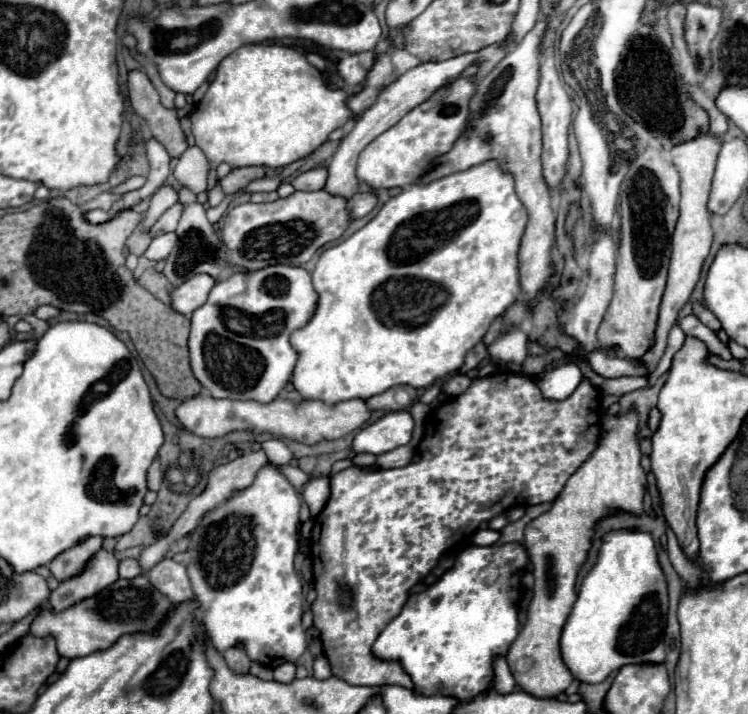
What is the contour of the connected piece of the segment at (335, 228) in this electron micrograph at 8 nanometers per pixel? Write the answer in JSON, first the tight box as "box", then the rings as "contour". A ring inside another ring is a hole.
{"box":[221,190,351,270],"contour":[[[327,190],[293,192],[287,198],[263,204],[241,204],[229,210],[221,224],[221,238],[235,266],[243,270],[259,270],[273,264],[305,264],[323,244],[343,236],[351,224],[347,198],[333,196]]]}

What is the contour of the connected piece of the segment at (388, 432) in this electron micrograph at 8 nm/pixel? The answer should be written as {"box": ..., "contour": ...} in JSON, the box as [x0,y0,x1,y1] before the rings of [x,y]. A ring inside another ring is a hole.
{"box":[353,412,413,456],"contour":[[[389,412],[377,422],[359,430],[353,440],[355,452],[371,452],[375,456],[391,452],[411,442],[413,418],[409,412]]]}

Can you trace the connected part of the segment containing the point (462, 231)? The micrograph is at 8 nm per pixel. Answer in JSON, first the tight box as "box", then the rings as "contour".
{"box":[291,160,527,406],"contour":[[[495,160],[483,162],[465,172],[455,172],[451,176],[433,180],[431,184],[425,184],[425,186],[413,184],[405,188],[401,194],[393,196],[387,204],[383,204],[383,208],[377,212],[377,216],[369,224],[365,224],[353,236],[349,236],[347,240],[339,242],[333,248],[327,248],[321,254],[313,272],[313,286],[319,294],[317,310],[313,318],[307,322],[307,326],[291,334],[291,344],[299,352],[299,362],[291,378],[291,384],[295,386],[295,390],[301,394],[303,400],[321,400],[333,406],[337,402],[351,400],[351,398],[367,400],[399,384],[407,384],[413,388],[427,388],[435,384],[437,380],[445,380],[447,376],[459,372],[459,368],[465,362],[465,354],[475,344],[481,342],[491,322],[499,318],[521,296],[519,272],[517,272],[517,250],[519,250],[521,236],[525,232],[525,224],[527,224],[527,210],[515,194],[513,176],[503,172]]]}

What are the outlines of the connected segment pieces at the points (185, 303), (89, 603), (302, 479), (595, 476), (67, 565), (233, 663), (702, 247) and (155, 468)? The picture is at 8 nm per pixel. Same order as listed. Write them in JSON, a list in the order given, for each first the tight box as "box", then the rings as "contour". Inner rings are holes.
[{"box":[173,274,217,316],"contour":[[[197,274],[193,278],[189,278],[185,284],[177,286],[173,290],[173,308],[185,316],[189,316],[193,310],[197,310],[201,304],[205,304],[211,288],[215,286],[217,280],[213,280],[213,276],[205,276],[205,274]]]},{"box":[31,574,177,658],"contour":[[[141,574],[133,580],[117,580],[97,596],[87,598],[59,614],[53,614],[47,602],[43,602],[39,616],[31,624],[31,632],[35,636],[47,636],[47,634],[55,636],[57,650],[61,656],[81,658],[93,652],[109,650],[125,634],[137,634],[137,632],[159,634],[159,630],[175,610],[177,604],[173,604],[165,594],[157,592],[157,588],[149,584],[147,574]]]},{"box":[281,464,309,490],"contour":[[[297,464],[281,466],[281,470],[283,470],[283,474],[287,476],[287,480],[293,484],[295,490],[301,490],[301,488],[307,484],[307,480],[309,480],[309,474],[305,474]]]},{"box":[505,412,647,698],"contour":[[[633,412],[623,418],[607,416],[603,420],[603,428],[607,430],[607,436],[599,442],[597,450],[567,480],[551,510],[535,518],[525,530],[525,548],[533,566],[535,586],[527,622],[523,624],[515,642],[509,646],[505,660],[517,686],[537,698],[555,698],[573,682],[571,672],[561,660],[559,636],[577,598],[575,580],[581,564],[587,558],[595,522],[617,508],[635,514],[643,512],[647,473],[643,472],[639,464],[642,454],[637,442],[637,416]]]},{"box":[49,538,103,582],"contour":[[[87,538],[85,542],[77,544],[75,548],[69,548],[65,552],[61,552],[51,564],[49,564],[49,570],[51,574],[63,582],[63,580],[69,580],[73,576],[79,576],[89,560],[93,560],[93,556],[103,548],[103,538]]]},{"box":[223,648,249,672],"contour":[[[229,648],[223,652],[223,658],[227,662],[227,666],[235,672],[247,672],[249,670],[249,656],[243,648]]]},{"box":[643,134,721,370],"contour":[[[701,134],[699,138],[683,142],[671,150],[671,160],[677,166],[679,176],[681,176],[681,204],[679,204],[677,228],[673,232],[673,254],[671,254],[671,264],[669,264],[669,280],[667,280],[667,288],[663,294],[657,332],[655,332],[657,338],[655,338],[655,346],[643,356],[643,364],[649,370],[653,370],[655,364],[659,362],[659,358],[667,346],[667,334],[669,334],[671,326],[677,322],[679,310],[687,304],[687,300],[701,276],[703,262],[711,250],[713,232],[711,232],[711,224],[709,224],[711,214],[707,210],[707,198],[709,198],[709,190],[711,190],[711,178],[713,178],[719,148],[721,148],[721,140],[717,140],[711,134]]]},{"box":[147,460,163,490],"contour":[[[155,460],[147,472],[147,486],[149,490],[159,490],[161,486],[161,480],[163,480],[163,472],[161,472],[161,464],[159,460]]]}]

